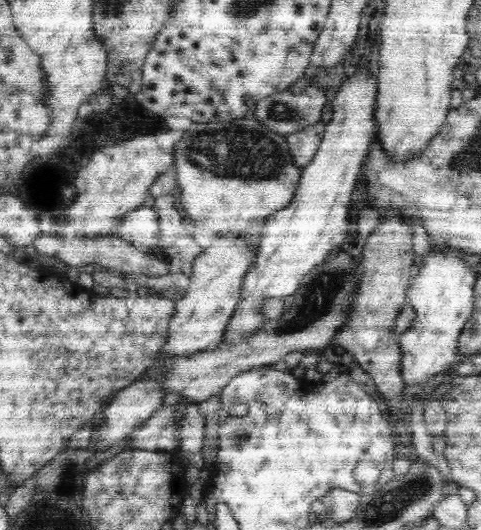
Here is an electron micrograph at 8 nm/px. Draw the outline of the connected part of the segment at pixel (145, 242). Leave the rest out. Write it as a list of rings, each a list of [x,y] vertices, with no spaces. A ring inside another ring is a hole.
[[[143,205],[121,218],[118,235],[141,252],[151,252],[160,244],[160,228],[152,207]]]

